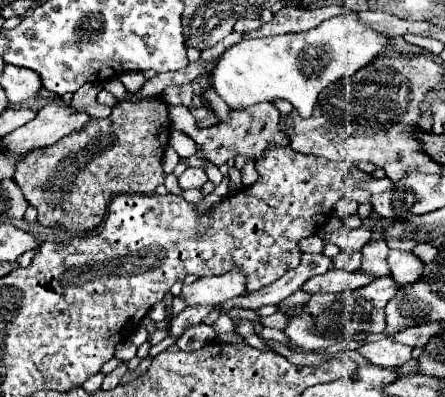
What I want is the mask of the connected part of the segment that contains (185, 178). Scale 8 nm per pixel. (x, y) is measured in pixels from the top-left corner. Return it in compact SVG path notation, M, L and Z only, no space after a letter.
M188 167L188 169L180 175L180 187L182 187L182 189L200 189L206 181L208 181L208 177L206 177L204 169Z

